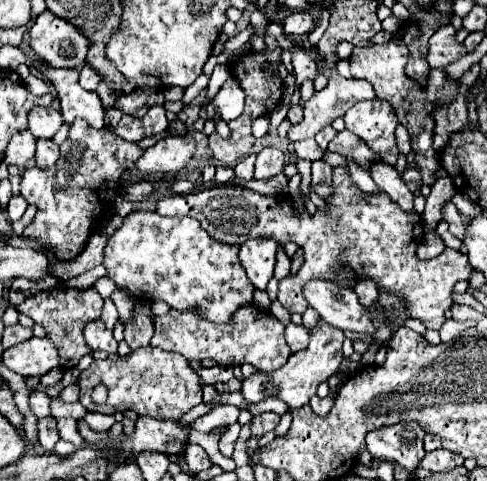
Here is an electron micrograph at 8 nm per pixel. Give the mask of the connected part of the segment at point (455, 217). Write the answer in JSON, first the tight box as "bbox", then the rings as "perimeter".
{"bbox":[441,202,469,238],"perimeter":[[[445,202],[441,208],[441,214],[443,214],[443,220],[449,224],[449,232],[461,238],[465,234],[465,224],[469,222],[469,216],[461,214],[453,202]]]}

